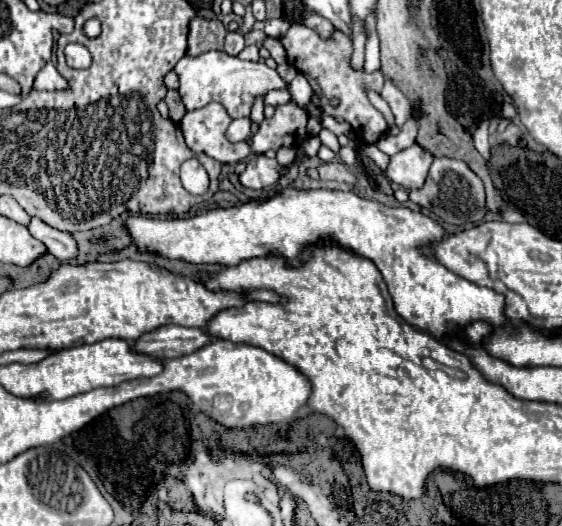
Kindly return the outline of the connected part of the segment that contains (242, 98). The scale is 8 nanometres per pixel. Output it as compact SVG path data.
M216 50L200 54L196 58L184 56L176 64L174 72L180 78L178 92L182 96L182 102L184 102L186 110L202 108L208 102L220 102L232 118L250 116L250 108L252 108L252 102L254 102L256 96L268 94L270 90L286 86L282 82L282 78L278 76L278 72L268 68L262 60L260 62L244 62L240 58L228 56L226 52L216 52Z

